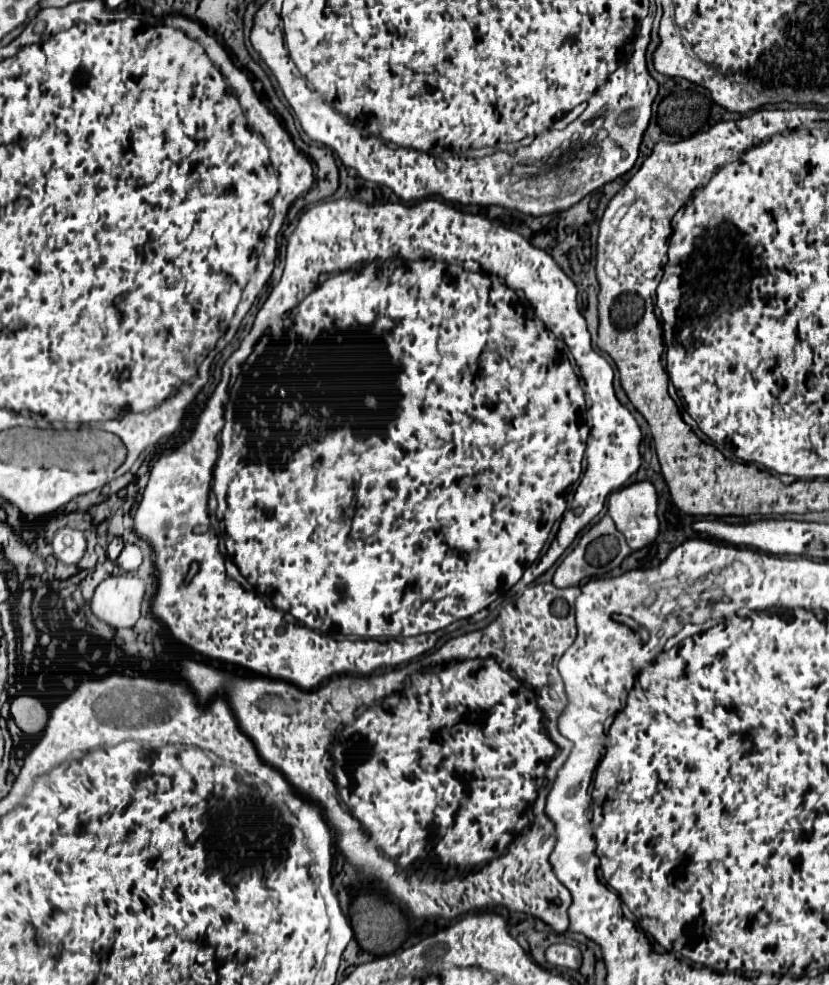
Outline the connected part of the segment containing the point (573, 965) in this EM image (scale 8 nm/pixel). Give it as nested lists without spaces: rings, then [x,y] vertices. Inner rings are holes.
[[[559,943],[559,945],[551,945],[547,949],[547,961],[551,965],[557,967],[567,967],[567,969],[579,969],[581,967],[581,949],[575,945],[567,945],[567,943]]]

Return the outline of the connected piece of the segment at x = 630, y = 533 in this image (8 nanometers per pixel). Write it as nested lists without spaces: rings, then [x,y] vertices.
[[[651,481],[631,483],[613,491],[607,507],[611,519],[627,537],[631,549],[641,549],[657,537],[657,493],[653,491]]]

